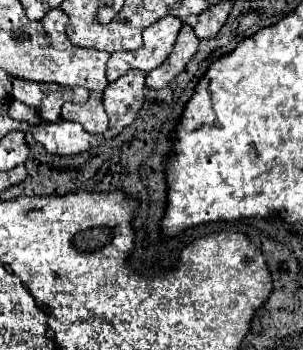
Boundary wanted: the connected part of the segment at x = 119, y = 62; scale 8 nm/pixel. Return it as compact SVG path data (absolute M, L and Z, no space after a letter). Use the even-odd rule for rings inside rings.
M163 17L163 19L155 21L153 25L149 25L143 31L143 47L139 47L133 53L115 53L115 55L109 57L109 61L107 61L107 81L117 81L129 69L141 69L141 71L149 73L155 67L159 67L167 59L167 55L171 53L171 49L175 45L175 37L177 37L181 25L183 25L183 21L177 19L177 17Z

